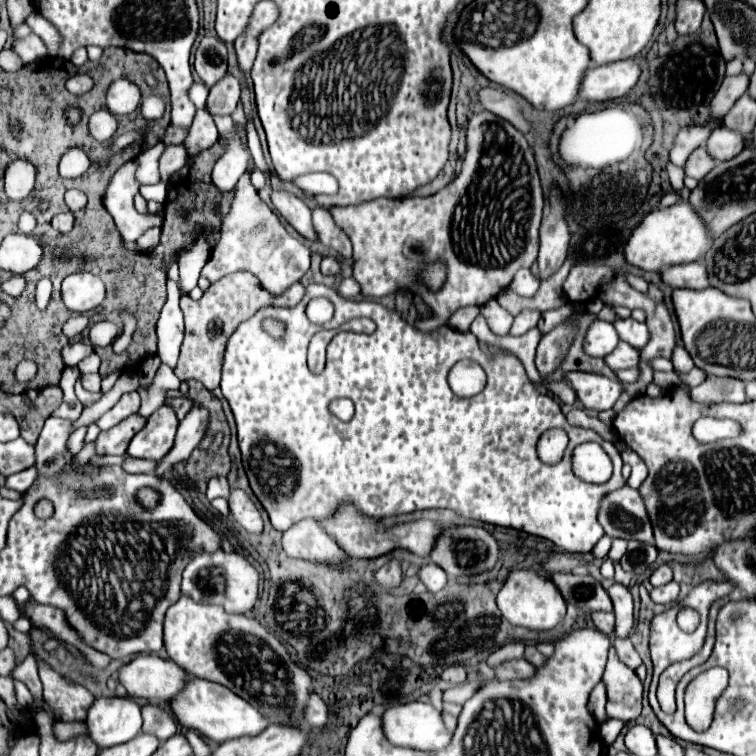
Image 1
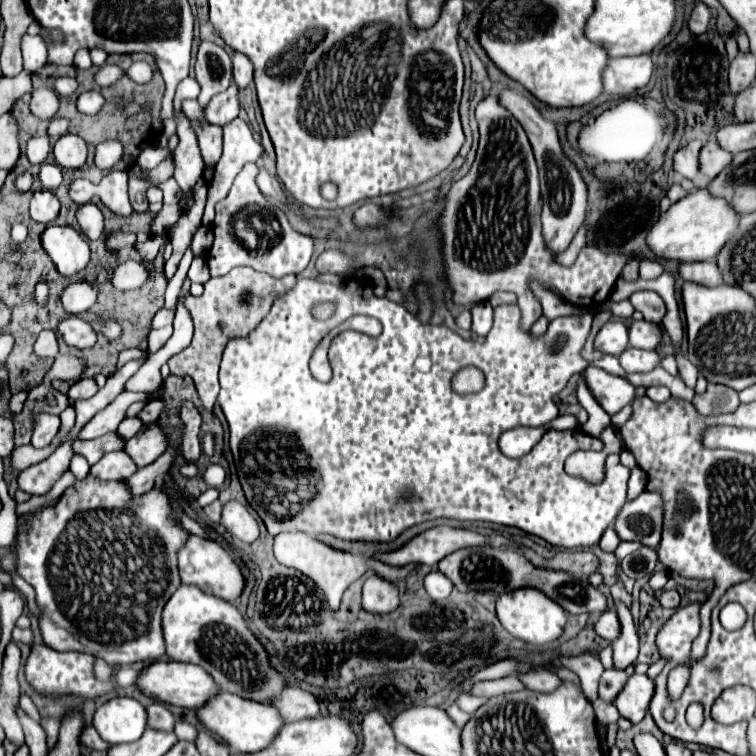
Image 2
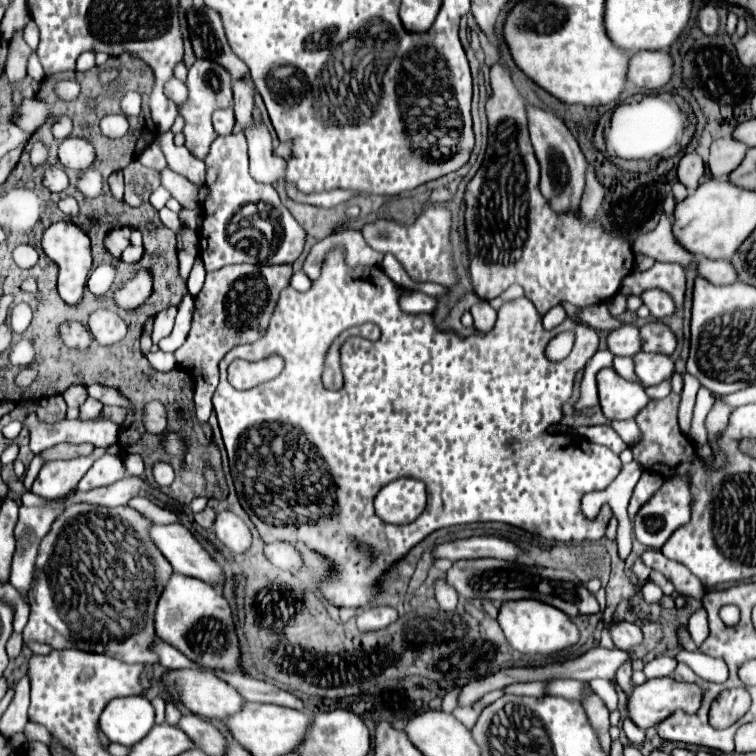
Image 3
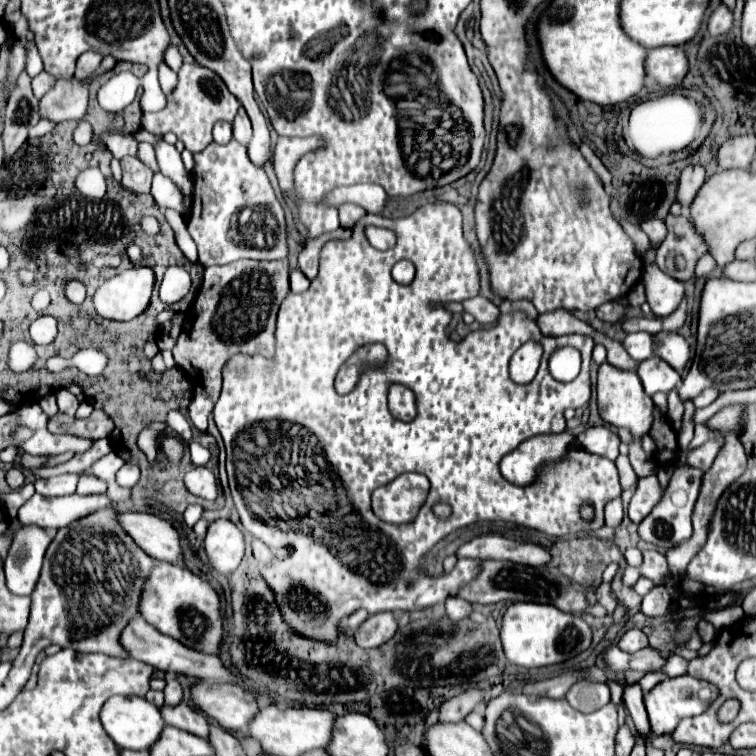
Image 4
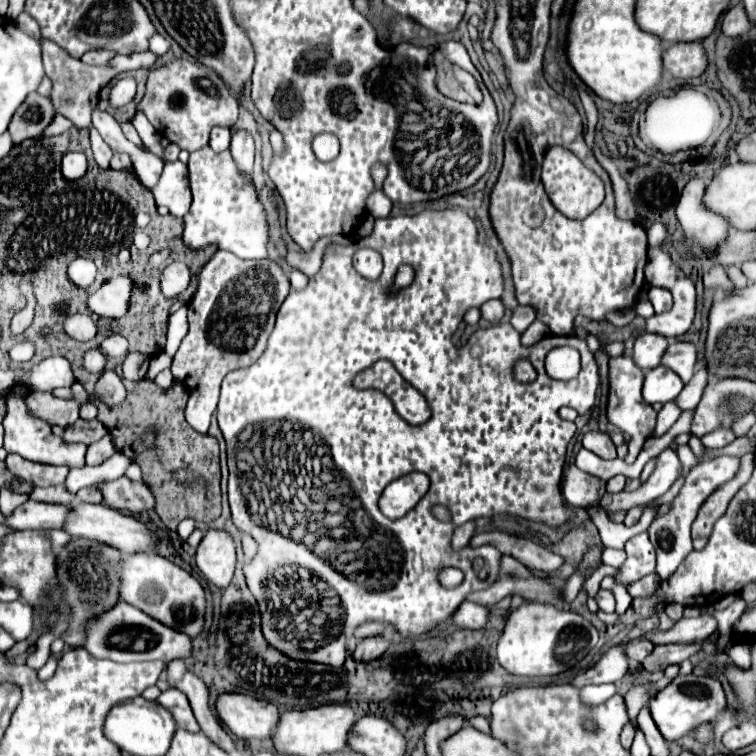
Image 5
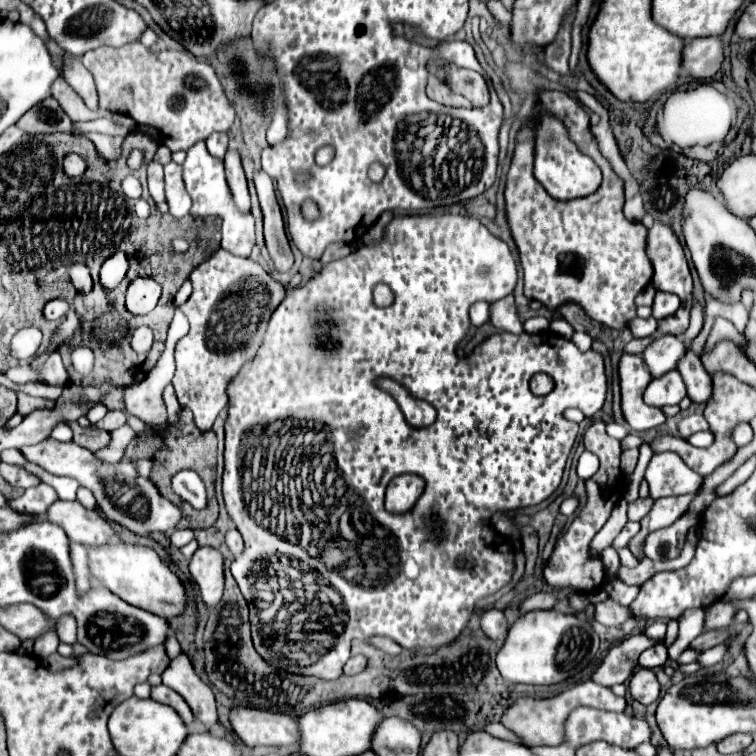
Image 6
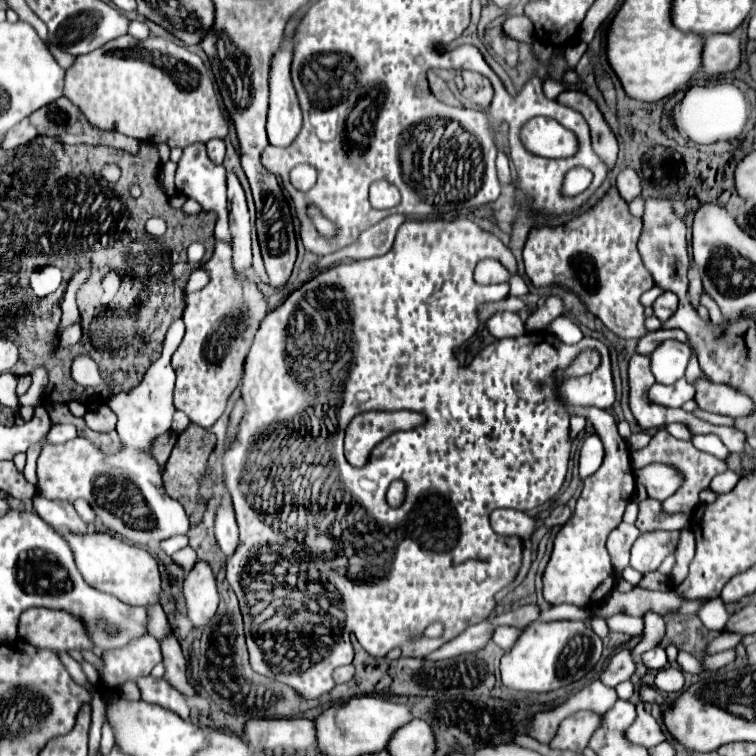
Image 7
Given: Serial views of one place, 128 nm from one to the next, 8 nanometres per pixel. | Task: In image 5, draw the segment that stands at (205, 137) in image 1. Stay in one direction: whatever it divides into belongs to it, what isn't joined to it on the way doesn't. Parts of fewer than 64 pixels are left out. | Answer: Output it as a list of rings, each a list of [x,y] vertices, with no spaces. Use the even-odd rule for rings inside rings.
[[[42,40],[42,62],[44,62],[46,76],[52,80],[50,102],[54,106],[54,112],[62,114],[64,118],[68,118],[78,128],[90,128],[90,132],[92,132],[90,140],[92,140],[94,160],[102,168],[110,166],[112,150],[104,144],[104,140],[100,138],[100,134],[92,128],[92,122],[90,122],[90,114],[92,114],[90,98],[92,98],[92,94],[98,92],[102,86],[106,86],[110,80],[114,80],[118,74],[124,74],[124,72],[130,72],[130,70],[136,70],[136,68],[152,68],[156,64],[156,60],[158,60],[158,56],[154,52],[140,52],[140,54],[132,54],[132,56],[116,56],[106,66],[88,66],[88,64],[84,64],[84,62],[74,60],[72,56],[68,56],[60,46],[52,44],[50,40]]]

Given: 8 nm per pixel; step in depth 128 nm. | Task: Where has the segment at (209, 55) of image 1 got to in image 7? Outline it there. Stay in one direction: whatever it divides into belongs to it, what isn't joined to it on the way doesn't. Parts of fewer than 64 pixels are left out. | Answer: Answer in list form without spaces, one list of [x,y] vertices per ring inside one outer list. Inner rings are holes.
[[[120,36],[110,40],[98,50],[78,56],[76,64],[66,72],[64,96],[100,130],[116,130],[136,140],[168,144],[170,148],[186,148],[194,142],[208,142],[210,138],[224,138],[228,134],[228,120],[222,114],[214,82],[200,56],[188,52],[164,38],[136,40],[132,36]]]

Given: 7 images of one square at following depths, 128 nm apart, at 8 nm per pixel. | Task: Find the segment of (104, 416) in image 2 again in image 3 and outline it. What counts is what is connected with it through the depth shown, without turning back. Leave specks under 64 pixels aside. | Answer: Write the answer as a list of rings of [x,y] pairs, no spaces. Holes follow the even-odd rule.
[[[30,412],[24,420],[30,430],[30,450],[42,452],[56,444],[70,442],[82,444],[90,442],[95,447],[107,447],[116,444],[120,426],[110,418],[94,418],[94,420],[58,420],[58,422],[42,422],[36,412]]]

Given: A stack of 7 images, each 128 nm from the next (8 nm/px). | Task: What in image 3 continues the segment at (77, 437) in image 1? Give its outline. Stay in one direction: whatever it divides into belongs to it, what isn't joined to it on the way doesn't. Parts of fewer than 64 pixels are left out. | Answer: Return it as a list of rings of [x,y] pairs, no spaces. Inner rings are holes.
[[[92,454],[74,460],[48,460],[38,472],[30,490],[46,500],[64,496],[68,490],[76,486],[76,482],[86,474],[86,470],[92,466],[96,458],[98,456]]]

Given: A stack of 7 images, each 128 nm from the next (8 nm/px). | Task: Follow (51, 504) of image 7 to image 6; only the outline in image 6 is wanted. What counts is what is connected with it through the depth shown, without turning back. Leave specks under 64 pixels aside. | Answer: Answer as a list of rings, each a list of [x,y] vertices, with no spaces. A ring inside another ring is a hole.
[[[58,500],[48,510],[46,518],[52,524],[58,524],[72,542],[78,542],[86,548],[104,546],[116,538],[116,530],[98,510],[86,510],[80,502]]]

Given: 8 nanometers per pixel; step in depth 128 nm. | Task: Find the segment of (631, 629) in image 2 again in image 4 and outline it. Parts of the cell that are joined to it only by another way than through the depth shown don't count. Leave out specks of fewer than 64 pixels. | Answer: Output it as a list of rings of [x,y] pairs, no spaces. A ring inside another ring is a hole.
[[[634,682],[634,684],[628,684],[624,688],[624,696],[622,696],[636,728],[642,732],[642,734],[648,734],[650,736],[650,724],[648,724],[648,716],[644,712],[644,700],[642,700],[642,690],[640,690],[640,684]]]

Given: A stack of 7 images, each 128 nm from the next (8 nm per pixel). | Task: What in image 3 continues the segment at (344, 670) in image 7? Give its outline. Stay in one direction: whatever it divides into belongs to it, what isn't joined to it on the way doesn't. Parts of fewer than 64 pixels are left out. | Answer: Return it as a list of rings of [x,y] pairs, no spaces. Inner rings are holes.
[[[372,606],[368,610],[362,610],[358,616],[356,616],[356,624],[362,632],[368,632],[368,630],[380,630],[380,628],[386,628],[388,624],[392,624],[394,620],[398,618],[398,612],[390,606]]]

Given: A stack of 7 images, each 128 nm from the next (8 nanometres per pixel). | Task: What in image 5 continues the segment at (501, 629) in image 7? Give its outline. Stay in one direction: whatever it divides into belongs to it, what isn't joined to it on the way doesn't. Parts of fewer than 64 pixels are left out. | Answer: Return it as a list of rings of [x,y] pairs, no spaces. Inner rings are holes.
[[[464,600],[456,608],[456,612],[452,614],[452,622],[458,628],[480,630],[480,628],[486,626],[486,620],[488,620],[488,610],[482,604],[474,604],[474,602],[468,602],[468,600]]]

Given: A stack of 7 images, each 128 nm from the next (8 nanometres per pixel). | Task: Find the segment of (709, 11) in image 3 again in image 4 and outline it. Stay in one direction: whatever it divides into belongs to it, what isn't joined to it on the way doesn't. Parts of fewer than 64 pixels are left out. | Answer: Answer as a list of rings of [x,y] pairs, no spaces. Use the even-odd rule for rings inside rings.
[[[720,4],[708,18],[708,34],[720,36],[720,34],[728,32],[732,28],[732,20],[734,20],[732,12],[724,4]]]

